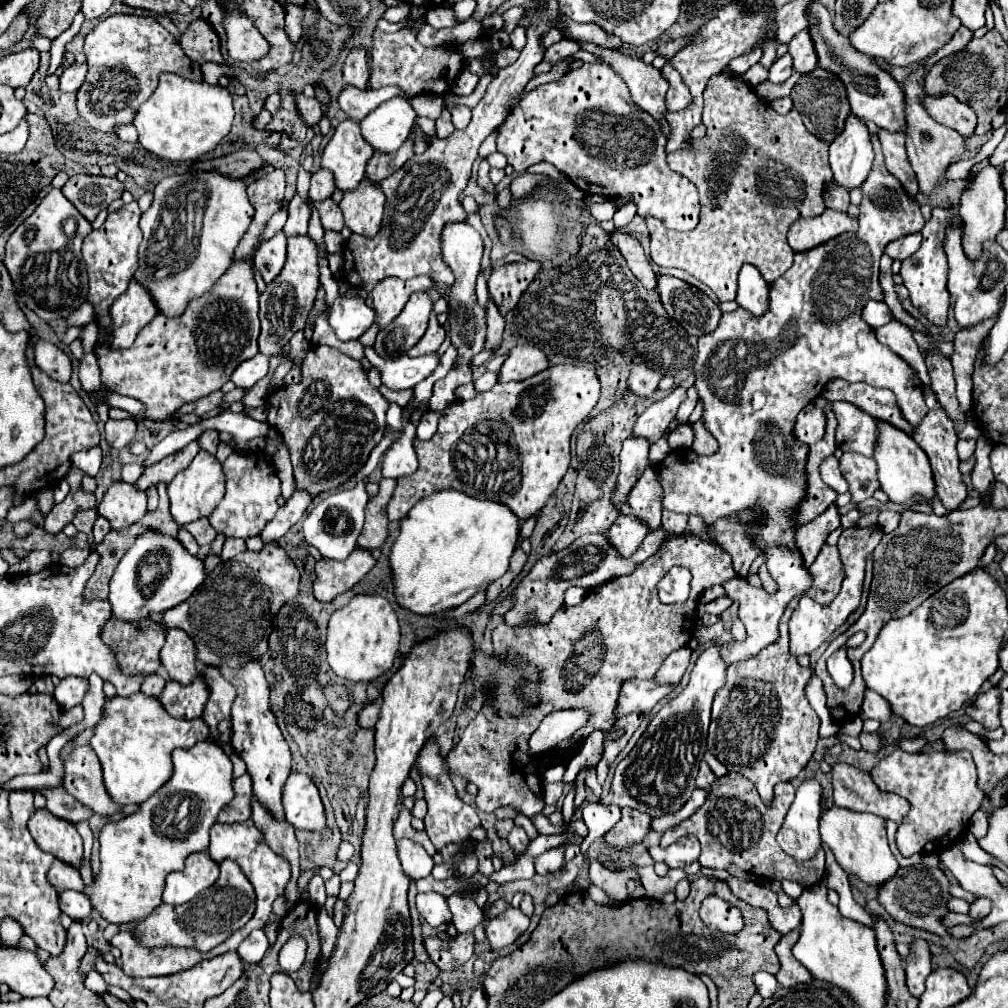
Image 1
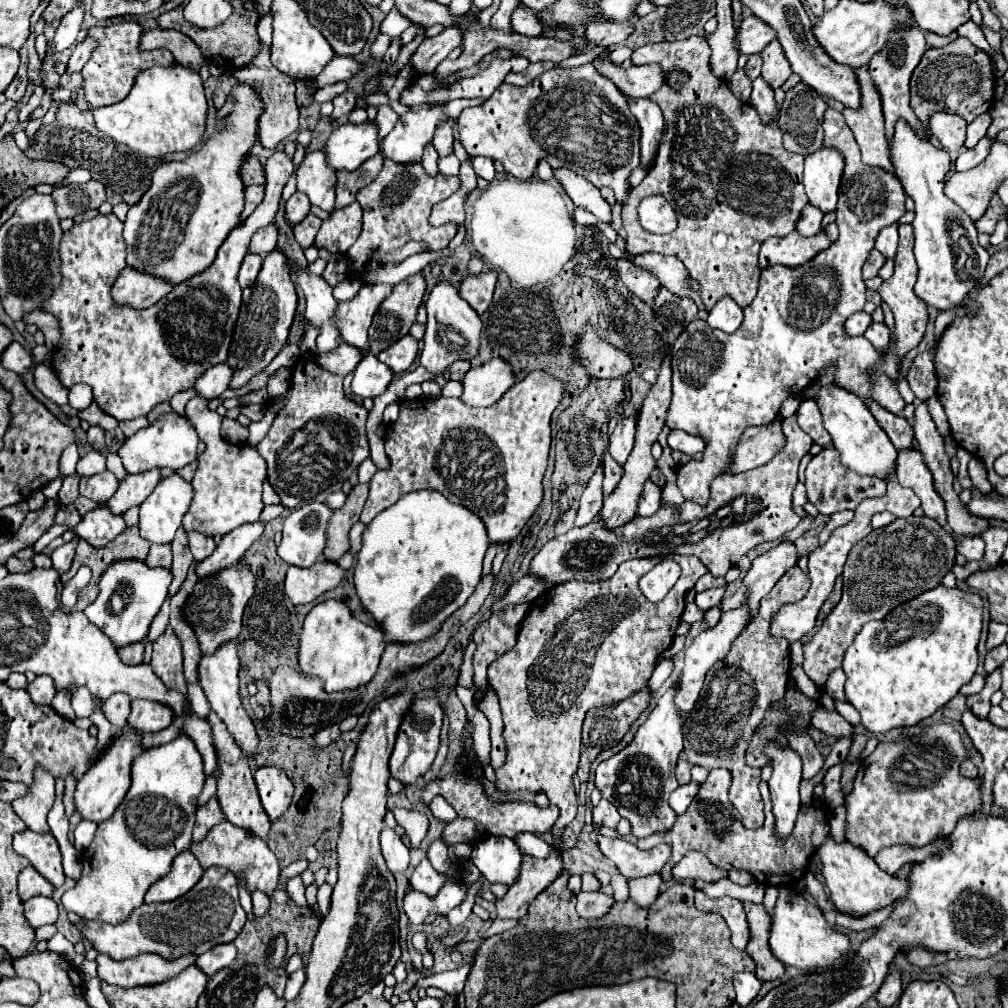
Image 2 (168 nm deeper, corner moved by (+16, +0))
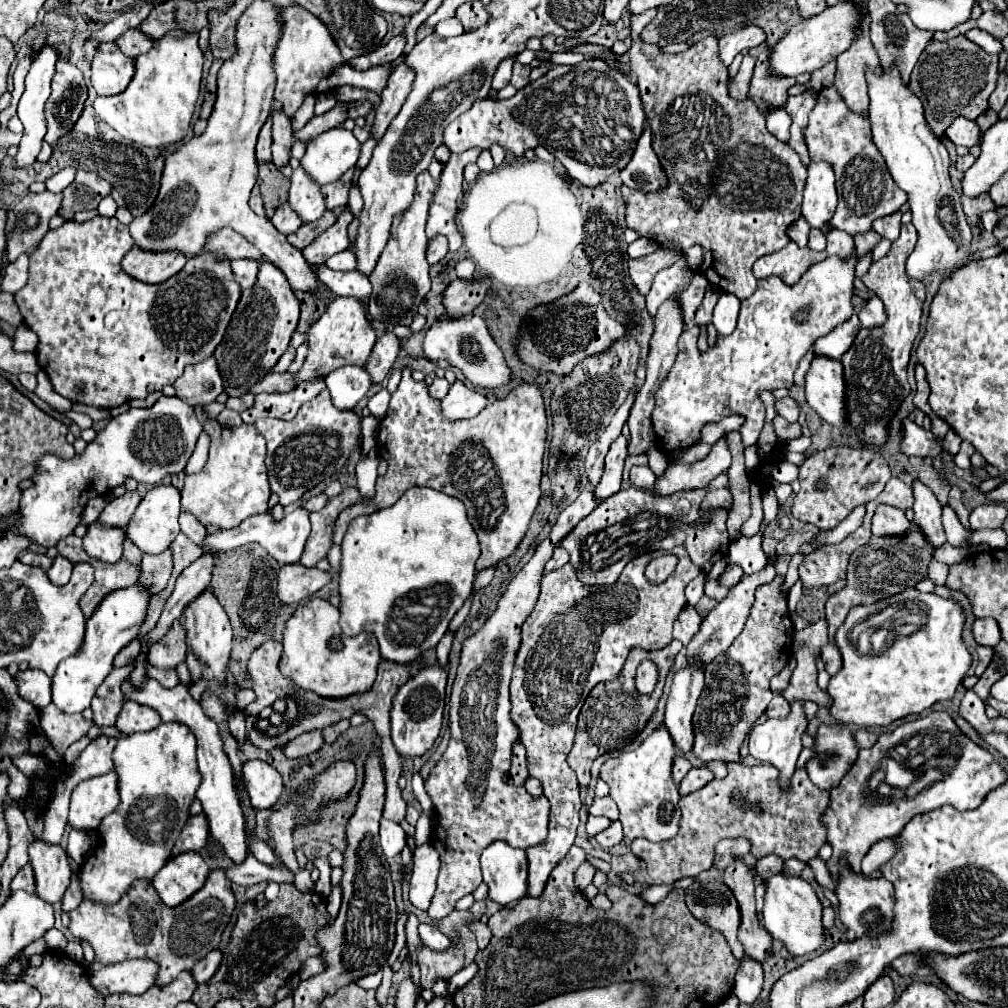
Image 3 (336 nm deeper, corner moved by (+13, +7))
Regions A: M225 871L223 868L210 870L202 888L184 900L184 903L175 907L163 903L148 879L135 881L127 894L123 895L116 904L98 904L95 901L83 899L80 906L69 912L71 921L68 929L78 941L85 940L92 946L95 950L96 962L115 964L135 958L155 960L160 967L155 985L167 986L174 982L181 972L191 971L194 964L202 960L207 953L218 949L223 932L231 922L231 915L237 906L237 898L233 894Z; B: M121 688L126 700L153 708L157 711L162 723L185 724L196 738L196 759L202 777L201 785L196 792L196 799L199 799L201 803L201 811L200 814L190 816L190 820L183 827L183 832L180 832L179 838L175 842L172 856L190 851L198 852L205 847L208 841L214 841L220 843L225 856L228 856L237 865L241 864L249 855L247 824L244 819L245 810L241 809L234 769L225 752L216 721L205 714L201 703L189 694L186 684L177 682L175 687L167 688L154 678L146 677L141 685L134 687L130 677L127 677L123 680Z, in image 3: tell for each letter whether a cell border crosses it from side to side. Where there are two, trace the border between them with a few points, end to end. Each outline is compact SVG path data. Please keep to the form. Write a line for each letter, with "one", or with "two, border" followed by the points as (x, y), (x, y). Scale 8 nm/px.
A: one
B: two, border (202, 810), (206, 817), (210, 840)

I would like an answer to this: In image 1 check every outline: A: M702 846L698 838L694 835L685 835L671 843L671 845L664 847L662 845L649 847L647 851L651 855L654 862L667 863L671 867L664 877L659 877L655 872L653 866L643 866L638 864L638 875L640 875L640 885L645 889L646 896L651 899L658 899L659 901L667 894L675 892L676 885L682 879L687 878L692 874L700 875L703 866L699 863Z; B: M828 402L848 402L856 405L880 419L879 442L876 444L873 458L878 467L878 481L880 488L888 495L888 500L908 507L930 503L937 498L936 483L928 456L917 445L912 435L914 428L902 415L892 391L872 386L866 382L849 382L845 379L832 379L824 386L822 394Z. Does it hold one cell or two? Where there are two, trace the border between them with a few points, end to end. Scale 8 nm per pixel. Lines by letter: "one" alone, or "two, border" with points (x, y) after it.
A: two, border (698, 860), (694, 860), (687, 866), (674, 866), (671, 868)
B: two, border (881, 420), (889, 422), (911, 436)

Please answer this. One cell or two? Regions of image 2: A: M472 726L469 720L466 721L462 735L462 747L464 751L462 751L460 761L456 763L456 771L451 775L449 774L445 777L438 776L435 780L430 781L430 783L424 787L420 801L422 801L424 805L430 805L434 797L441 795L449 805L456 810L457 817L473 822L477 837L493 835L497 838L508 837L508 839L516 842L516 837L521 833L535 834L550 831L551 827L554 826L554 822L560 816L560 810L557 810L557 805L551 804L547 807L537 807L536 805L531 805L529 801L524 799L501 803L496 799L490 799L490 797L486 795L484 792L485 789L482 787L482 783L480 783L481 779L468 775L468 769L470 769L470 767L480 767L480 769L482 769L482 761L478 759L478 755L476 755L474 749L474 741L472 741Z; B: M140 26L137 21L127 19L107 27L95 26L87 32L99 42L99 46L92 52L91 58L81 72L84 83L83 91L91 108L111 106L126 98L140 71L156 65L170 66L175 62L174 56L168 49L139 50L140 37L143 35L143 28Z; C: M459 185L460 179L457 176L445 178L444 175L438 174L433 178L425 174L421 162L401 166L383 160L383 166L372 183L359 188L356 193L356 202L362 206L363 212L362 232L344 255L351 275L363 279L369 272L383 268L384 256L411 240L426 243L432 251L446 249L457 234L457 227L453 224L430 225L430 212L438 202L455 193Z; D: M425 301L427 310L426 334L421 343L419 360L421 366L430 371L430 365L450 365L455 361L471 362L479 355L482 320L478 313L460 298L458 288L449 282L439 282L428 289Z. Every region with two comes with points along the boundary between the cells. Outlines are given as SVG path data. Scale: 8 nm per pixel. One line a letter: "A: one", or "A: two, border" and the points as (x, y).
A: one
B: one
C: one
D: one

